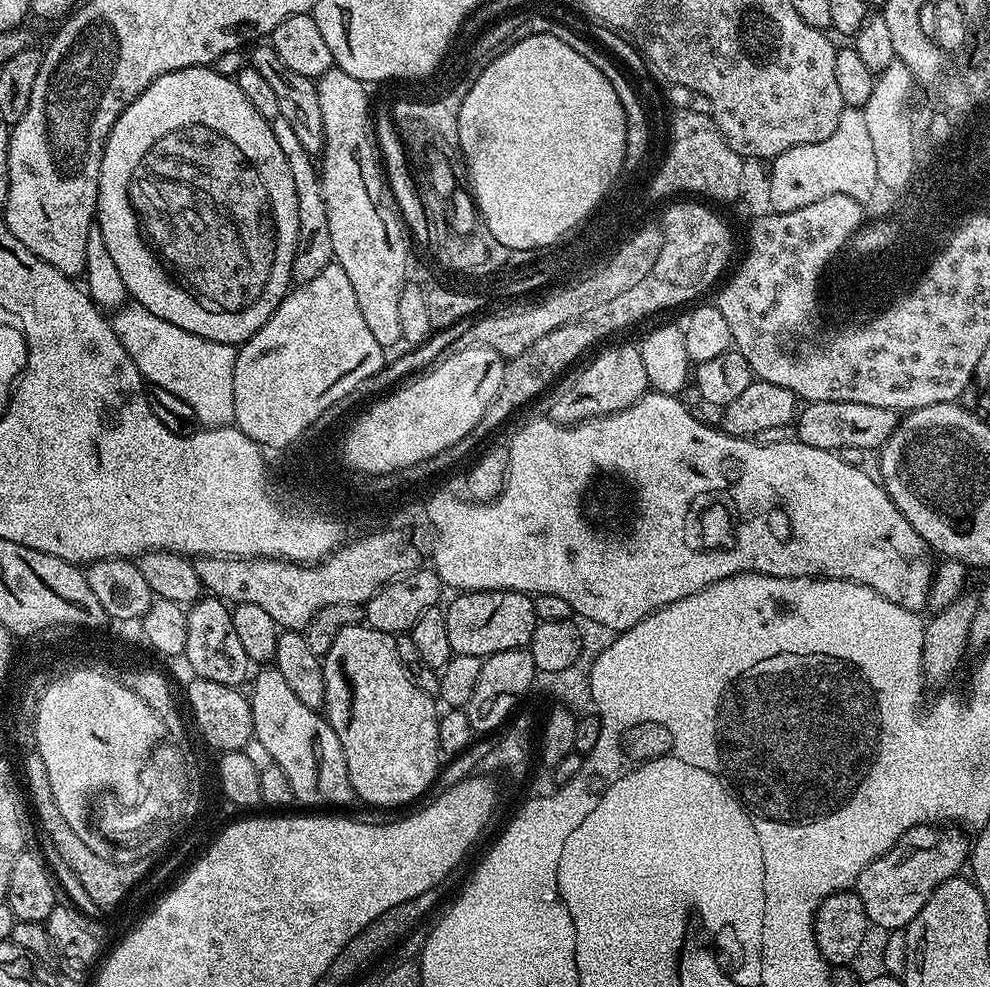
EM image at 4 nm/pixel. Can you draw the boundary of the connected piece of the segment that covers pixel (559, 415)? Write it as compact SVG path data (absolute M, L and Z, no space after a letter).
M635 343L603 348L599 349L601 352L585 368L577 367L571 375L555 385L556 397L552 400L550 416L556 423L571 426L581 424L584 420L593 420L595 416L620 412L623 408L637 404L644 393L649 391L646 365L642 362L642 354Z

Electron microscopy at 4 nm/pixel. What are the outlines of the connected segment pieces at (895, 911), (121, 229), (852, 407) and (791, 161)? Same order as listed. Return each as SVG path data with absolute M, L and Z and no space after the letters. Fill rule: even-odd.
M948 826L941 836L909 834L900 839L886 855L862 870L854 885L856 896L868 915L869 925L887 930L907 929L910 921L926 906L929 896L942 882L951 880L970 860L970 840L959 827Z
M193 66L162 74L153 84L146 86L141 96L126 105L118 122L114 122L104 147L100 163L100 197L96 210L106 250L114 258L118 273L122 274L127 295L135 303L150 310L150 314L158 314L158 318L166 318L166 322L174 322L174 326L182 326L182 330L190 334L239 346L264 325L290 291L294 254L300 248L300 227L298 194L294 194L294 178L290 174L286 154L282 154L282 146L278 146L278 138L270 121L262 118L262 114L250 106L246 94L242 94L233 77L218 74L215 67Z
M808 402L799 409L794 429L806 446L838 454L844 448L880 449L890 434L894 434L901 419L901 413L886 406L862 406L862 402Z
M845 107L838 122L838 130L834 130L830 138L786 150L771 161L768 177L770 190L766 194L766 200L778 212L810 206L810 202L818 202L832 194L844 194L861 202L867 201L867 196L877 190L879 178L873 141L863 111Z

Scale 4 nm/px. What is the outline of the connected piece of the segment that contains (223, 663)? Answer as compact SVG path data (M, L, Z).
M211 594L205 595L187 609L185 620L186 646L182 656L183 659L192 660L191 675L219 684L243 685L243 680L249 679L250 661L246 650L242 650L238 633L234 630L229 605Z

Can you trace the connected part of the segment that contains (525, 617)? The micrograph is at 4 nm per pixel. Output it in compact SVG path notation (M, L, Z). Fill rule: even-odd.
M486 590L457 595L452 605L447 605L444 617L450 634L450 646L457 656L470 654L487 658L502 650L528 648L538 623L535 599L527 592L514 590Z

